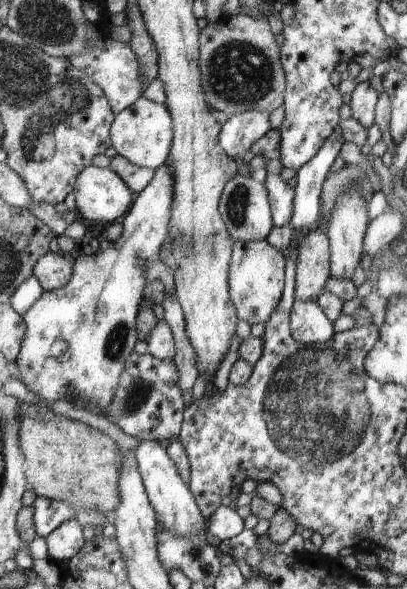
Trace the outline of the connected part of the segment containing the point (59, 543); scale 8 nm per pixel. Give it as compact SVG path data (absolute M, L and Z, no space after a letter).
M78 519L64 521L45 538L49 558L59 564L70 561L85 543Z

